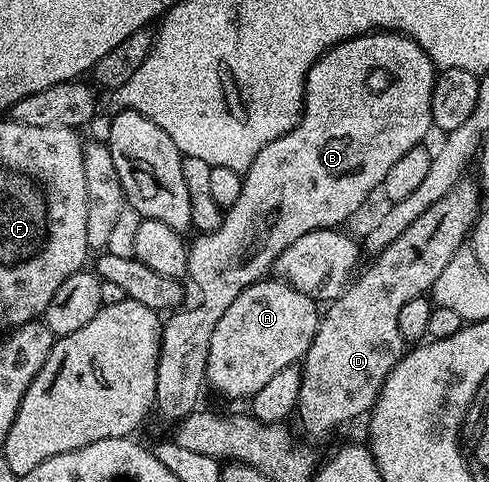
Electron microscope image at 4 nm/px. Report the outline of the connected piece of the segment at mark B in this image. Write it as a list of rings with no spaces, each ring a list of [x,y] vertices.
[[[377,30],[371,34],[360,34],[356,38],[339,42],[336,46],[331,46],[313,64],[304,81],[304,112],[300,115],[300,120],[296,123],[295,128],[282,136],[278,136],[278,140],[266,144],[266,148],[262,148],[262,152],[258,152],[258,156],[254,156],[250,168],[243,171],[242,174],[244,180],[242,193],[238,196],[236,203],[229,210],[224,211],[224,219],[220,227],[209,234],[197,233],[195,235],[196,239],[191,239],[188,248],[187,277],[189,279],[192,278],[197,292],[200,293],[201,300],[204,301],[204,306],[190,307],[191,305],[189,305],[179,312],[169,313],[163,319],[160,328],[160,355],[158,356],[158,368],[156,369],[156,404],[154,410],[157,415],[160,413],[169,424],[175,424],[201,405],[200,393],[206,390],[208,357],[210,356],[210,336],[214,336],[214,328],[218,325],[218,320],[222,320],[222,312],[226,312],[226,308],[230,308],[230,304],[234,304],[234,300],[238,300],[239,294],[246,288],[250,288],[250,284],[261,281],[273,269],[278,256],[282,252],[286,252],[286,248],[290,248],[290,244],[294,244],[294,240],[299,240],[301,236],[306,236],[306,232],[343,227],[345,225],[343,222],[351,214],[358,213],[360,205],[375,190],[377,193],[381,189],[386,172],[390,172],[390,168],[396,161],[401,156],[406,156],[406,152],[410,152],[415,146],[421,145],[425,141],[426,132],[433,125],[431,118],[431,96],[434,92],[437,75],[438,67],[430,60],[430,56],[426,56],[426,52],[414,39],[409,38],[406,34],[398,34],[391,30]]]

